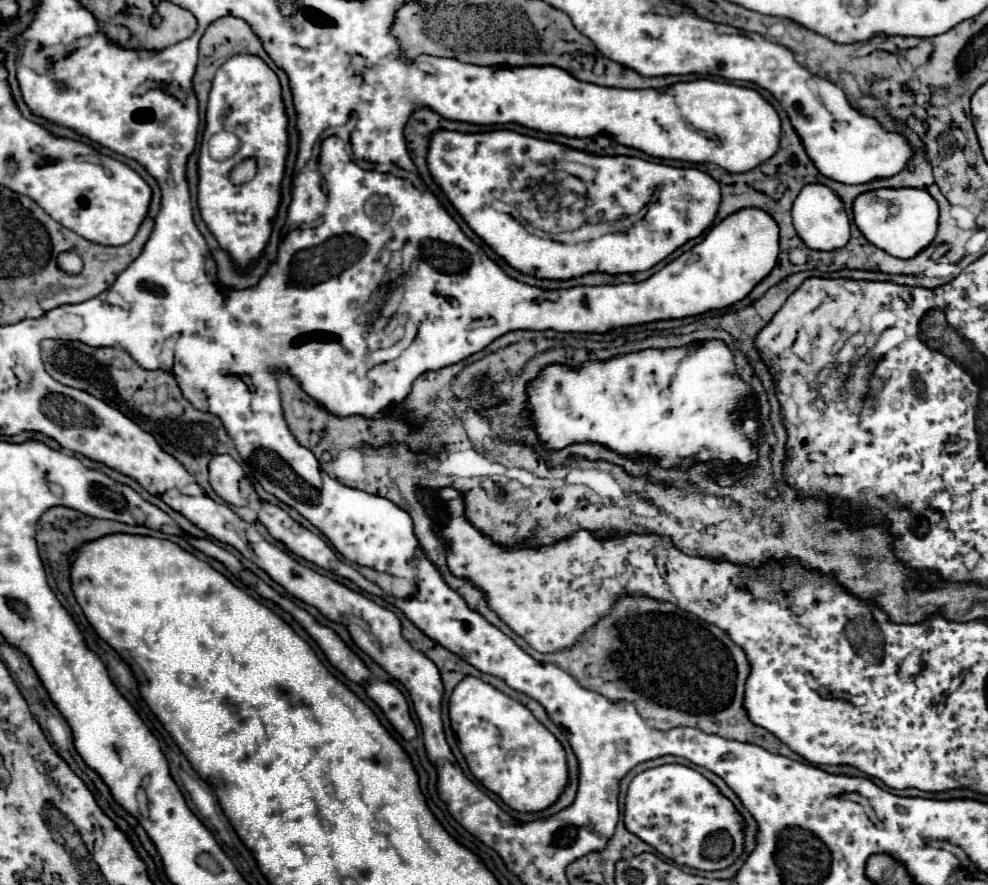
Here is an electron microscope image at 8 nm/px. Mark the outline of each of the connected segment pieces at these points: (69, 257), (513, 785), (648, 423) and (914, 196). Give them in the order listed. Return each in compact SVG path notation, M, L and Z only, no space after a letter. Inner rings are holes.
M62 253L62 257L58 257L58 263L62 269L66 269L66 273L78 273L82 269L82 259L76 253Z
M464 677L450 697L450 723L458 735L460 751L466 757L472 775L512 809L526 813L544 811L564 793L568 785L566 751L562 743L522 703L506 697L502 691L494 689L478 677Z
M720 341L616 355L610 361L588 361L578 371L562 365L548 365L548 369L528 385L528 401L536 419L536 431L546 447L560 449L576 441L594 441L628 457L634 457L636 453L656 455L664 467L688 467L696 461L710 459L734 459L746 465L756 459L754 443L760 439L758 423L752 413L740 415L736 411L748 393L748 385L734 375L730 349ZM738 419L742 419L740 425L736 425Z
M878 189L862 193L854 199L854 223L864 237L878 249L892 257L910 259L918 255L936 237L938 229L938 205L922 189ZM896 207L896 211L892 211Z

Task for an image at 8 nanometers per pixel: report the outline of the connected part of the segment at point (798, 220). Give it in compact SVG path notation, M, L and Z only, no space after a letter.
M806 185L794 201L792 207L792 221L796 227L798 237L806 243L806 247L816 251L834 251L846 245L850 239L850 221L844 211L842 201L834 195L832 189L826 185Z

